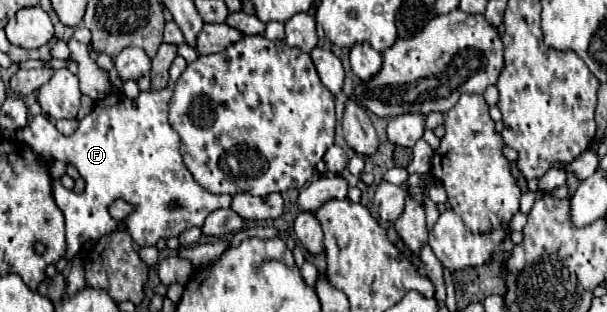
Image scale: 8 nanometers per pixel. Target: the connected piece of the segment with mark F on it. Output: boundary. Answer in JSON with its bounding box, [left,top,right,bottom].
[20,55,232,261]

